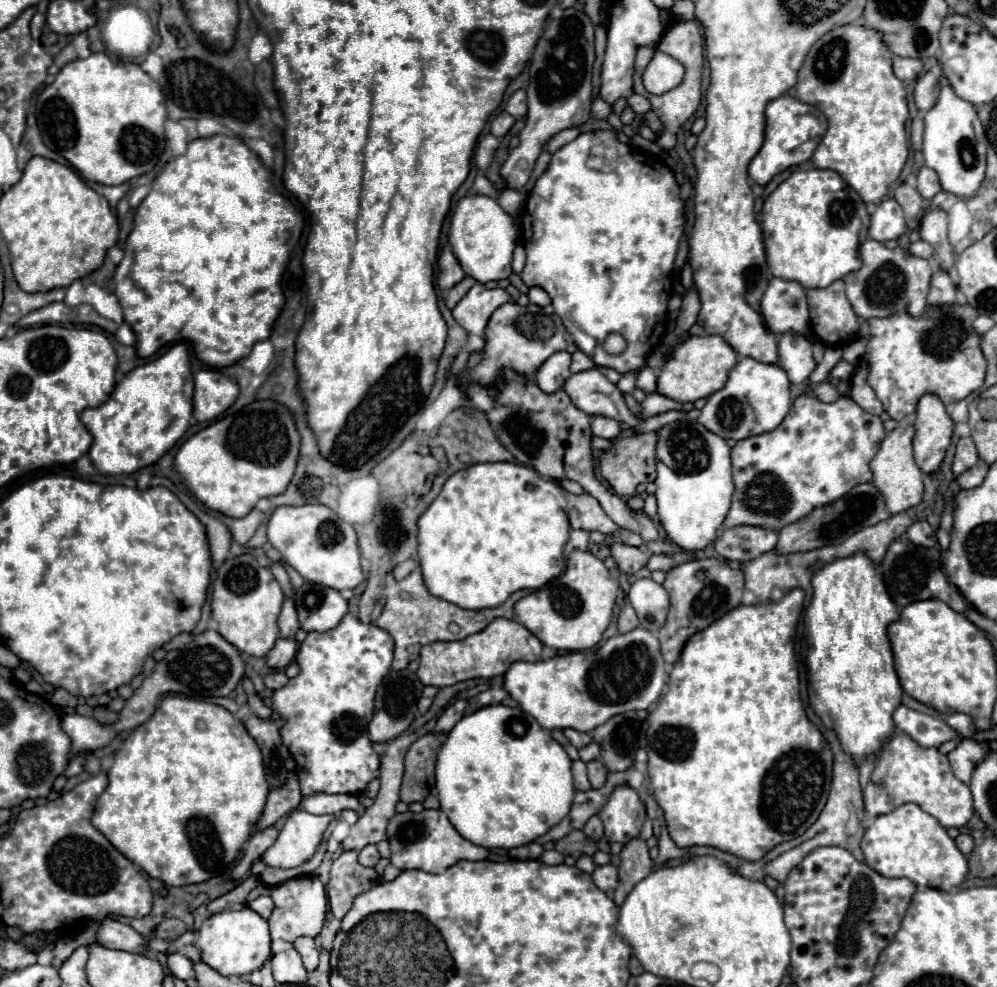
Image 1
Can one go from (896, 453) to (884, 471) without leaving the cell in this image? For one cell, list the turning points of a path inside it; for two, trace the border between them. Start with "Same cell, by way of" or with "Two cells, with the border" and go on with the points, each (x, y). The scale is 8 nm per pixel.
Same cell, by way of (890, 465)

